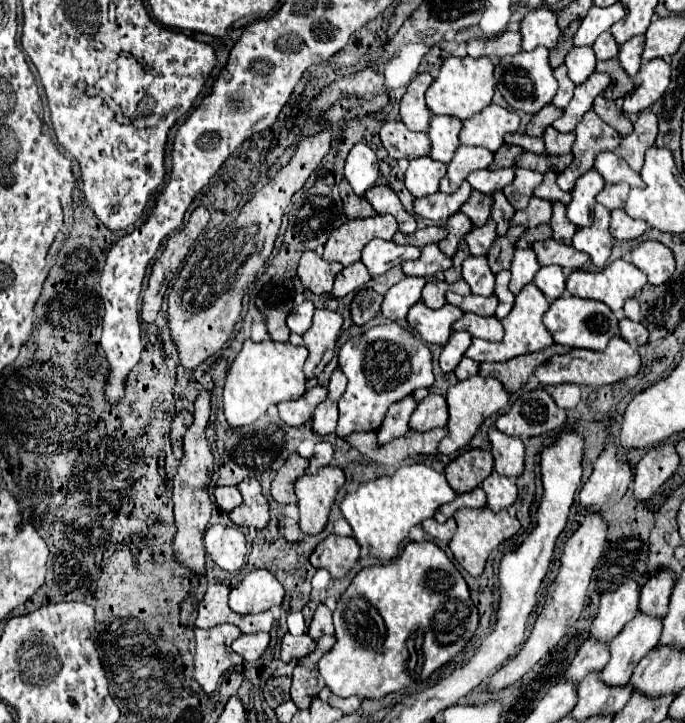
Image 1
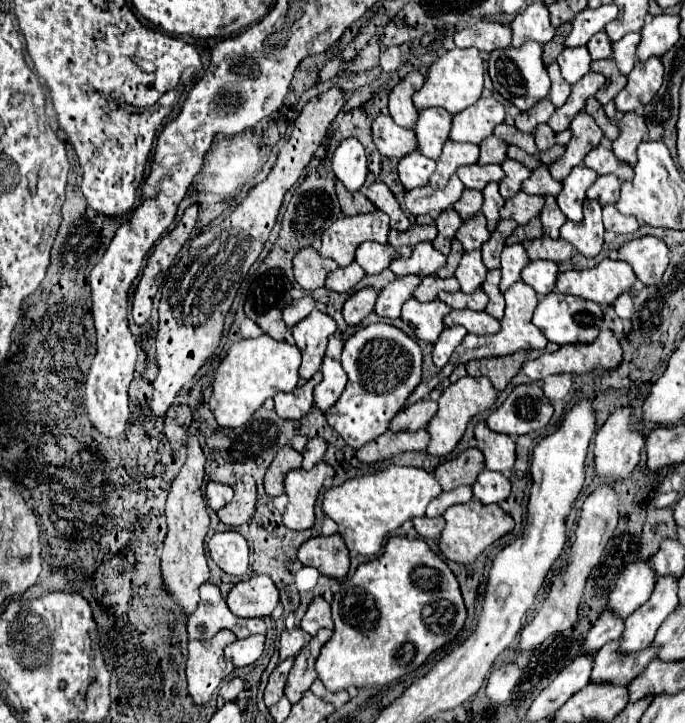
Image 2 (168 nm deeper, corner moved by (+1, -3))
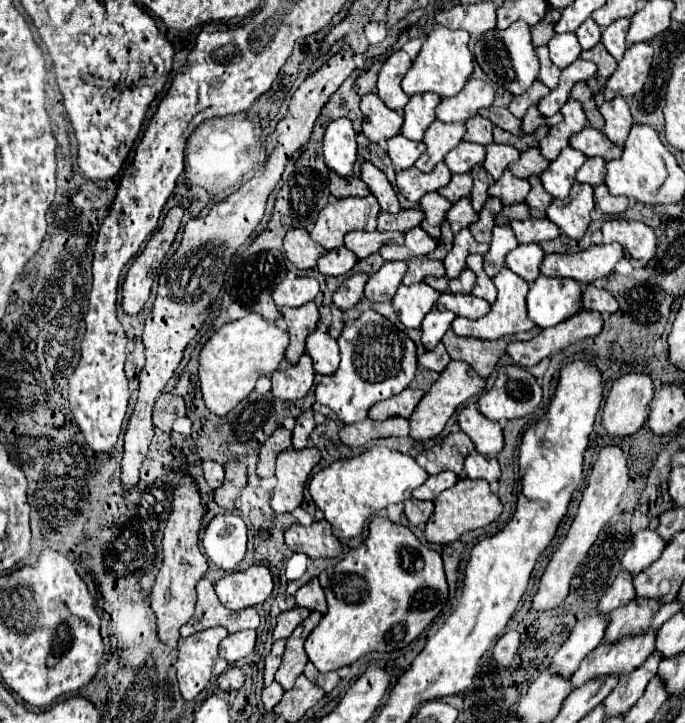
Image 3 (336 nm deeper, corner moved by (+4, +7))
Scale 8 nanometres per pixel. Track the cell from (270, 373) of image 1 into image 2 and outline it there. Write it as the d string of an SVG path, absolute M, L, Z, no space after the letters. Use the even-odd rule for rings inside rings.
M269 335L257 339L243 339L231 345L229 353L215 371L213 395L219 405L215 409L215 419L221 427L241 427L251 419L251 415L277 393L289 393L299 383L301 351L297 345L285 341L275 341Z

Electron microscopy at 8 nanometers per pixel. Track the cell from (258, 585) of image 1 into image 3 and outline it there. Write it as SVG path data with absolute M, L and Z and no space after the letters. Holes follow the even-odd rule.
M252 565L244 571L222 577L216 583L216 595L222 605L232 611L254 607L272 595L272 575L268 567Z

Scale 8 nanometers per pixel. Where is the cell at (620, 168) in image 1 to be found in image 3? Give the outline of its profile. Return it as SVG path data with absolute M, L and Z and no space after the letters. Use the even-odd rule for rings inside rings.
M586 127L578 131L574 137L570 137L570 147L582 151L586 157L604 157L606 161L618 159L622 155L622 149L616 147L608 137L592 127Z

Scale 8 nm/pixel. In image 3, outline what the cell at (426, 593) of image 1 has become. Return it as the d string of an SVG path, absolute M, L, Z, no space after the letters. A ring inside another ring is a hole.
M374 517L368 537L336 563L324 595L328 611L304 643L320 673L346 667L370 651L394 651L414 641L442 613L448 585L440 553L422 545L408 527Z

